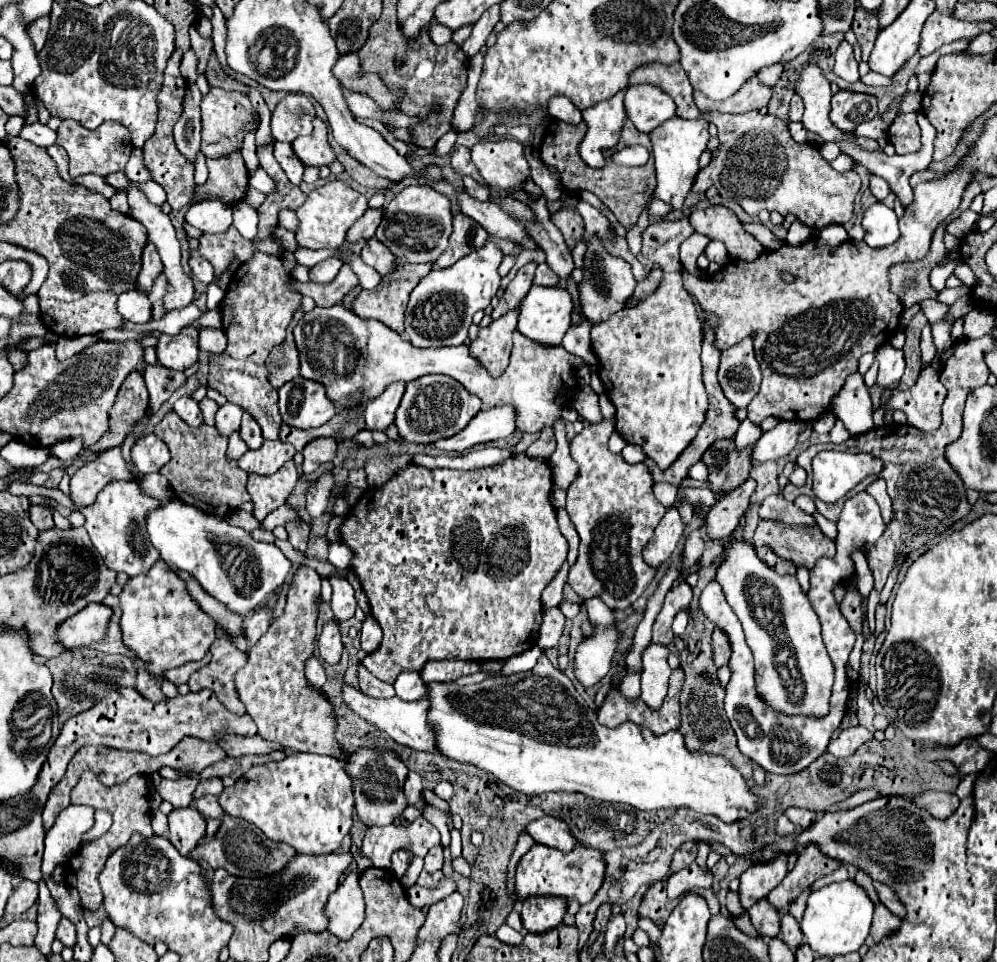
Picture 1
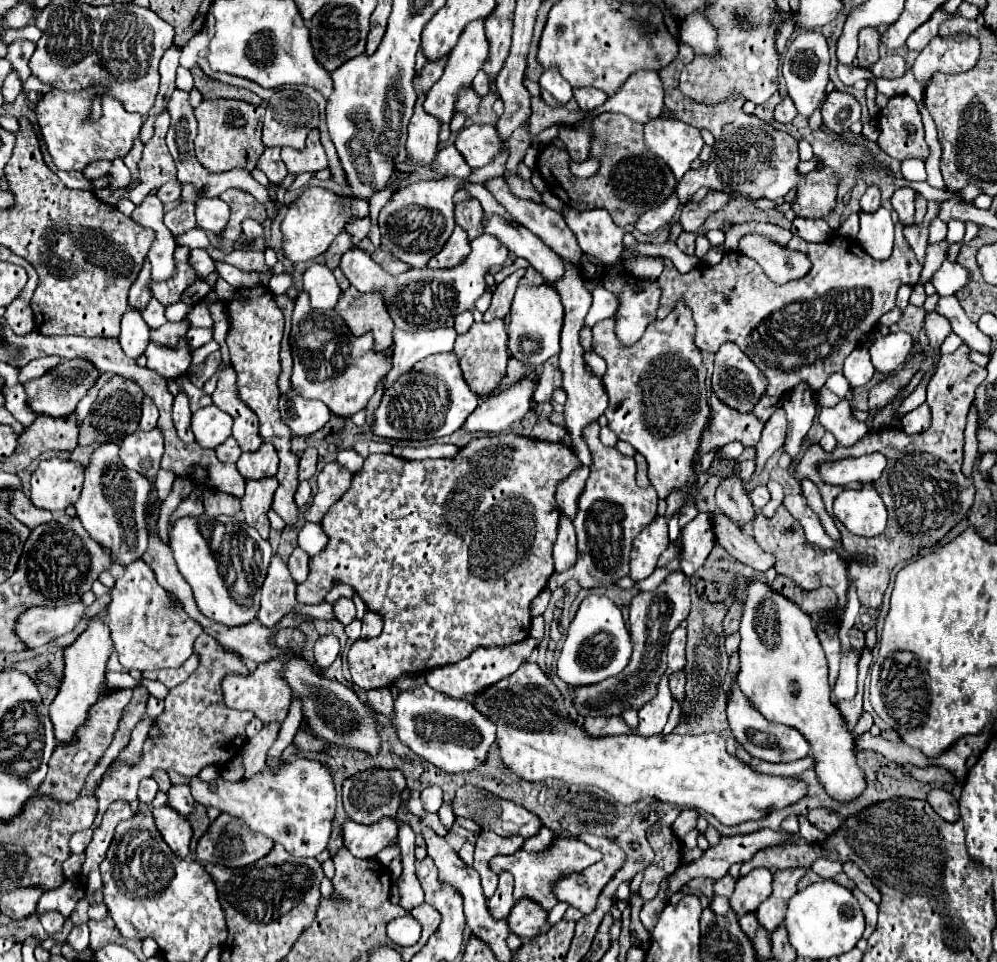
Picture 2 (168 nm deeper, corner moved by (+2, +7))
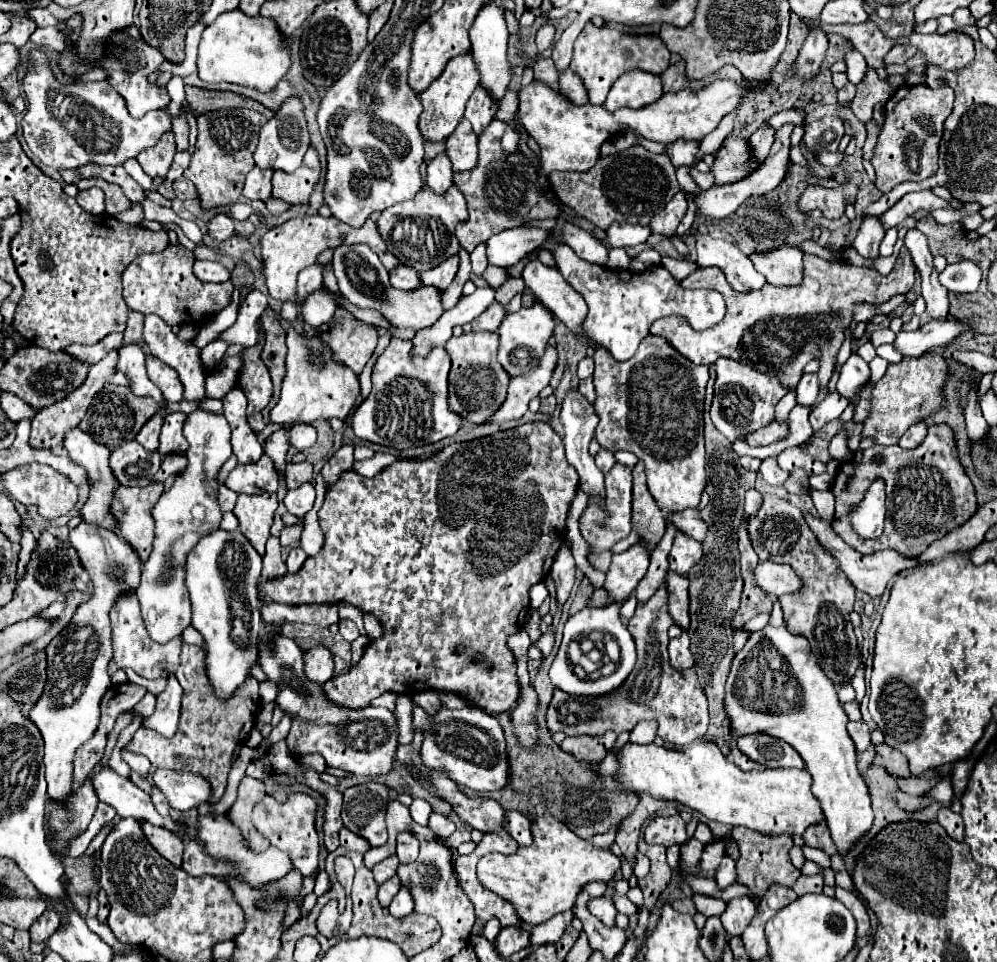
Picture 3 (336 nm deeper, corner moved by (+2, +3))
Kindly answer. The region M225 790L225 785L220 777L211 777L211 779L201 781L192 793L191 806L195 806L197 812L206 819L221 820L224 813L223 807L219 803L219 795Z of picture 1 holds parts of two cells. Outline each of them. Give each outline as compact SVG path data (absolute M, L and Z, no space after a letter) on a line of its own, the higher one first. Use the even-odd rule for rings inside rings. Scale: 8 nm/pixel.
M211 777L211 779L201 781L195 788L192 793L192 800L190 803L191 806L194 806L194 802L196 799L199 799L206 794L215 795L215 797L219 797L222 791L225 790L225 785L222 782L222 778L220 777Z
M206 794L205 796L196 799L194 803L197 812L206 819L213 818L221 820L223 816L226 815L223 807L221 807L221 804L219 803L218 797L215 797L215 795Z

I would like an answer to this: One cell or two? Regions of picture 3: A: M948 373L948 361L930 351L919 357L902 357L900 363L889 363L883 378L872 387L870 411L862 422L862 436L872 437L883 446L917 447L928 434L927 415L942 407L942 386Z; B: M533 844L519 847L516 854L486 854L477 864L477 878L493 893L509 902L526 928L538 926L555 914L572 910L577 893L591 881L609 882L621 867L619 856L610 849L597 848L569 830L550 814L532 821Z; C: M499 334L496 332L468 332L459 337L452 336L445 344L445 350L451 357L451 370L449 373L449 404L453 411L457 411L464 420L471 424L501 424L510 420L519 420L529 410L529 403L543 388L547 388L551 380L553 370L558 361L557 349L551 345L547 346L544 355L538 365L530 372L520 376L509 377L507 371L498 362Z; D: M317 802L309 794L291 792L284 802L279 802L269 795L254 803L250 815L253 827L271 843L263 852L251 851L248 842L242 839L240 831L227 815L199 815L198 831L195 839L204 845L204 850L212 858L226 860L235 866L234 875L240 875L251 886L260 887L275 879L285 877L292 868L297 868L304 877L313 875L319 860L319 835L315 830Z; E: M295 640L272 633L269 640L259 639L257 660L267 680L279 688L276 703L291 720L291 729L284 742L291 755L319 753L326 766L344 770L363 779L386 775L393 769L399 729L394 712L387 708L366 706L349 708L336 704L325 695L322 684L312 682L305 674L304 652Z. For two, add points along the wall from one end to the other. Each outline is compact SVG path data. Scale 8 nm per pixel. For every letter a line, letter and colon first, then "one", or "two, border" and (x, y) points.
A: two, border (925, 421), (920, 420), (913, 423), (900, 436), (898, 444)
B: one
C: two, border (510, 377), (504, 399), (485, 422)
D: two, border (271, 846), (273, 845), (281, 849), (288, 856), (293, 866)
E: one

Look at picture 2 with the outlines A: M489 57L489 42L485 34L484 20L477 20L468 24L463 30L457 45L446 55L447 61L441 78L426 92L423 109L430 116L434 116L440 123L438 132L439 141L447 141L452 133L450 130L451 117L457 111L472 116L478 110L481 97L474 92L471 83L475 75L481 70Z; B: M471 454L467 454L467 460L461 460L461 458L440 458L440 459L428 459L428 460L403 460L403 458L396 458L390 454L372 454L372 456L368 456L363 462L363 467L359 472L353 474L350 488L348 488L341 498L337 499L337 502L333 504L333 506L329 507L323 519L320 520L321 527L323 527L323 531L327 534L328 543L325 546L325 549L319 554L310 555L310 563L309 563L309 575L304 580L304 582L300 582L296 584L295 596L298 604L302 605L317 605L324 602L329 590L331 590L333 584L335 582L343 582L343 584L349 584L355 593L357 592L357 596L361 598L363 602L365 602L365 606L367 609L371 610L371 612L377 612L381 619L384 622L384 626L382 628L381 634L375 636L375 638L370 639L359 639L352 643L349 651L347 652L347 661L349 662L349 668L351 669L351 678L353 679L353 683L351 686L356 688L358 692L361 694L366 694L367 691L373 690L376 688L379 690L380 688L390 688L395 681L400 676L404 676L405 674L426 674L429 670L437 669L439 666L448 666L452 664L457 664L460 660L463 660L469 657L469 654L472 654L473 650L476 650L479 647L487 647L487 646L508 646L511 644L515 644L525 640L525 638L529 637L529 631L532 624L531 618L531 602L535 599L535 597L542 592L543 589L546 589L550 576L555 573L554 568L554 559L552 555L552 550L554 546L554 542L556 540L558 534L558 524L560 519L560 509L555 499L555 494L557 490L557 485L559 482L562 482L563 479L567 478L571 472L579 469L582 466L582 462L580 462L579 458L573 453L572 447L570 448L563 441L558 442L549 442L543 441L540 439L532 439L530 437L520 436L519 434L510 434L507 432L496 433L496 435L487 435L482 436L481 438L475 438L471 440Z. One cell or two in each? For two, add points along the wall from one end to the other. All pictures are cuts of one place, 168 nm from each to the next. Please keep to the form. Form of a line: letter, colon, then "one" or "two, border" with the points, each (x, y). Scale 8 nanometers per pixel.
A: two, border (470, 86), (463, 88), (459, 92), (454, 107), (455, 111)
B: one

